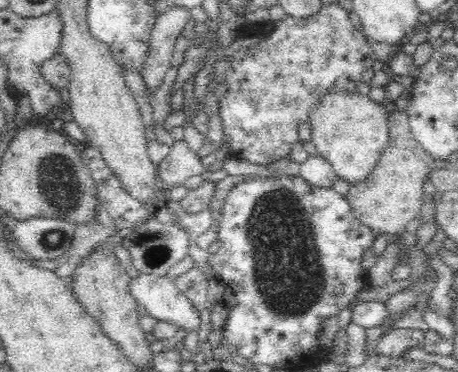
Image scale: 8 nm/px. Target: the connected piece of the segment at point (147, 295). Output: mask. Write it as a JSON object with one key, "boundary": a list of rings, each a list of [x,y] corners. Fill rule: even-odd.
{"boundary":[[[139,274],[131,278],[130,293],[136,303],[145,307],[154,321],[173,323],[186,333],[196,333],[200,327],[200,312],[168,277]]]}

